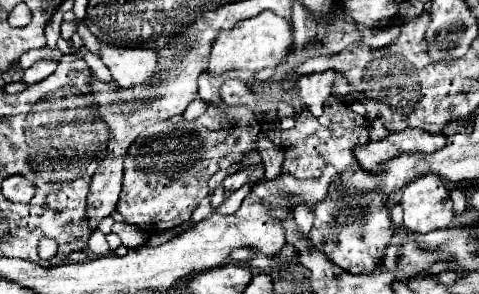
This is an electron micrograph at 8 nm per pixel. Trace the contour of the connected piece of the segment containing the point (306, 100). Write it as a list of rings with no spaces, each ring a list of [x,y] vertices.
[[[326,70],[326,72],[318,72],[318,74],[308,74],[302,76],[298,80],[296,92],[300,96],[300,102],[306,110],[310,110],[314,116],[322,114],[322,106],[324,100],[332,94],[332,82],[334,82],[336,72],[334,70]]]

